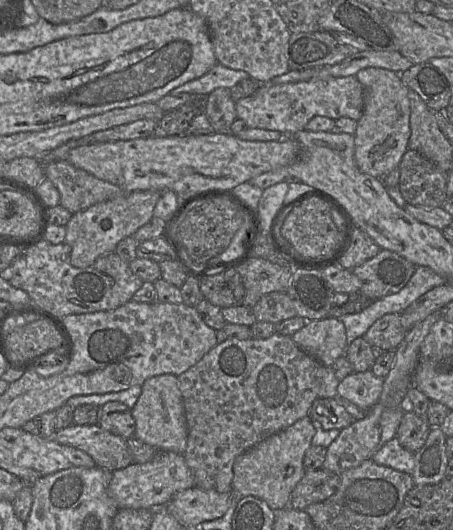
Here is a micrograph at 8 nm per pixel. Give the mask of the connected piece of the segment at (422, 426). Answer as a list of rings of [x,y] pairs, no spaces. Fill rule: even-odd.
[[[405,409],[396,437],[402,447],[416,453],[425,444],[430,429],[425,417],[418,416],[410,409]]]

